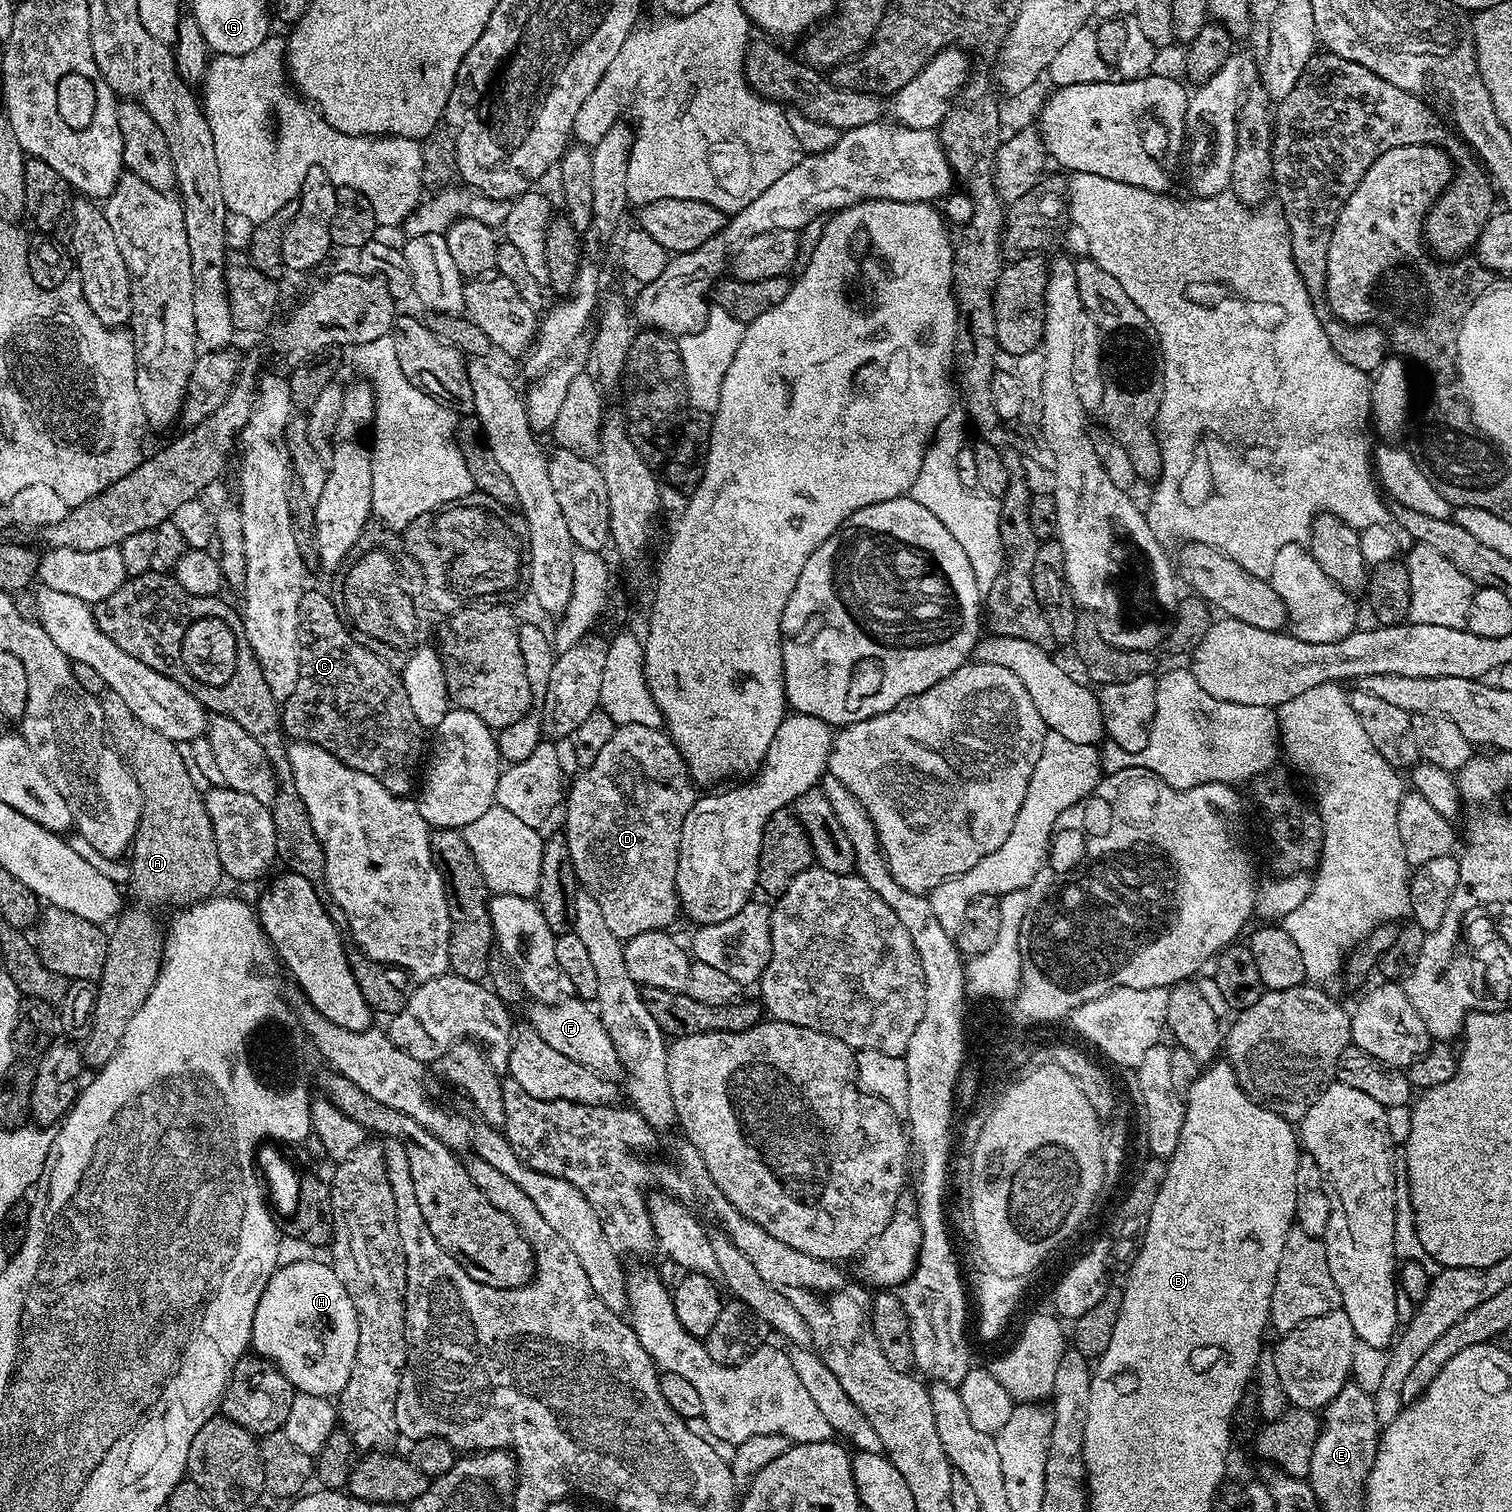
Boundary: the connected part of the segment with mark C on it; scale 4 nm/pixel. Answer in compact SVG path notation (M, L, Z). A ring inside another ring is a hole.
M305 590L302 594L302 602L298 602L298 634L300 635L300 677L294 686L294 694L290 694L290 698L283 701L280 709L280 722L285 737L291 738L296 742L318 746L322 750L334 754L334 758L338 758L346 766L350 766L362 774L370 774L370 778L382 782L382 786L386 786L386 790L390 790L395 796L408 796L409 793L411 793L411 788L413 787L413 791L413 789L417 787L418 777L422 772L422 760L420 764L420 755L422 755L423 752L425 755L426 752L426 740L424 744L426 729L420 725L418 718L414 718L414 709L410 707L410 698L406 694L406 686L404 685L401 673L397 671L393 665L389 664L387 660L383 660L378 654L374 654L370 651L367 643L357 639L352 629L349 628L342 617L340 617L340 609L337 601L333 599L333 597L331 600L324 592Z

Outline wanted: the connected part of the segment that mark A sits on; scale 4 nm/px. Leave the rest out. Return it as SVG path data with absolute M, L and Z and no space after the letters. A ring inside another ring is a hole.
M105 691L99 701L109 741L134 774L138 790L142 790L144 809L136 839L132 841L132 865L128 868L133 898L144 904L175 906L201 904L212 899L217 895L220 879L224 880L226 875L219 860L218 842L205 797L196 789L197 777L185 753L184 756L180 753L181 745L158 734L158 730L150 730L146 722L138 722L134 710L118 694Z

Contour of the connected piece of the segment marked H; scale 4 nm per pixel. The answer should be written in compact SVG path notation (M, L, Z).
M315 1258L277 1267L252 1319L251 1351L272 1361L296 1392L339 1397L358 1354L358 1314L331 1263Z

